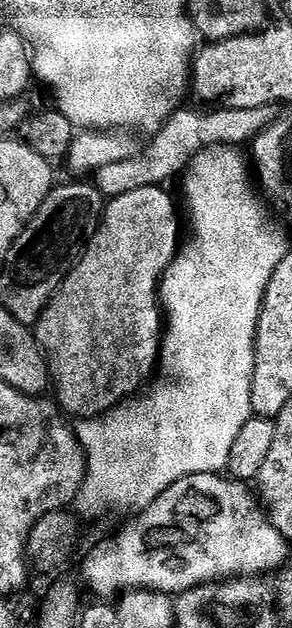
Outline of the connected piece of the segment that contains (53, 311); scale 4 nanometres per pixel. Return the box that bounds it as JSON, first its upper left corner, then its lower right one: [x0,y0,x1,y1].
[34,185,182,418]

